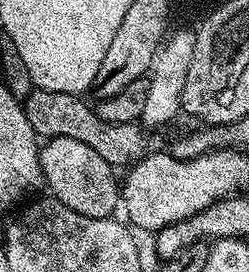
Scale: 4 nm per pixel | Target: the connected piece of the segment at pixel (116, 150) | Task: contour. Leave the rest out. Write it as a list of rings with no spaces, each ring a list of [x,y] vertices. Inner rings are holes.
[[[43,87],[31,90],[24,99],[28,125],[32,125],[32,129],[43,140],[72,137],[72,141],[88,145],[96,153],[100,153],[100,157],[104,157],[104,161],[108,161],[111,168],[125,168],[133,164],[147,150],[147,132],[138,123],[108,125],[108,121],[100,121],[97,110],[91,104],[89,107],[84,100],[82,95],[49,91]]]

